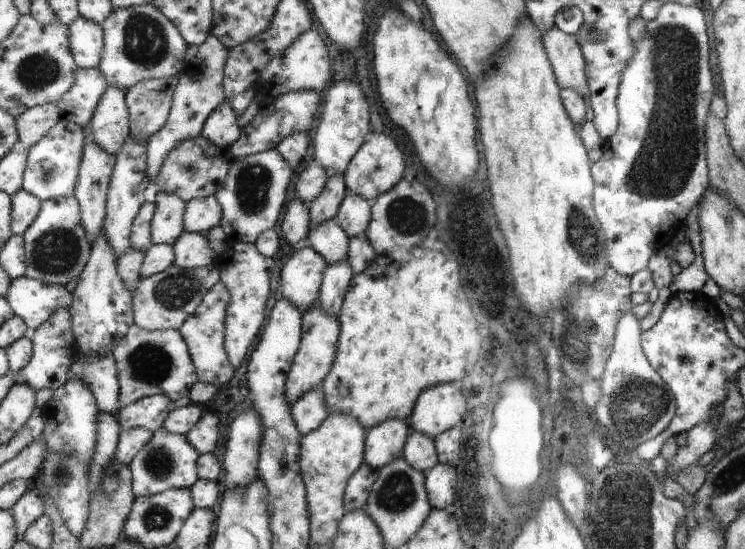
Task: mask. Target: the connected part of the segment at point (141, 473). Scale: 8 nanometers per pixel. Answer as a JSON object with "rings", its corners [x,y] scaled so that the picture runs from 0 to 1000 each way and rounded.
{"rings":[[[215,781],[208,787],[208,796],[174,847],[179,860],[181,898],[185,905],[209,903],[230,889],[255,889],[267,872],[264,865],[266,832],[266,823],[252,805],[251,794],[231,791],[224,783]]]}

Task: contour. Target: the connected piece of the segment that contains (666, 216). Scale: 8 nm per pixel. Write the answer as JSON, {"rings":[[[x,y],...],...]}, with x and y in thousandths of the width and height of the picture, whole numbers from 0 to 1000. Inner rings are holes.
{"rings":[[[907,4],[891,5],[886,11],[882,33],[868,40],[867,66],[854,77],[852,104],[848,106],[847,117],[836,133],[830,179],[830,240],[824,250],[809,257],[813,281],[800,295],[795,317],[799,322],[799,384],[815,434],[816,483],[831,494],[832,499],[843,501],[843,506],[868,488],[878,459],[902,450],[902,441],[907,441],[907,415],[913,415],[913,410],[919,412],[919,406],[923,404],[921,393],[929,386],[933,372],[942,364],[945,352],[954,341],[953,304],[949,299],[949,215],[952,213],[950,197],[954,197],[953,186],[958,182],[958,146],[956,146],[953,117],[950,117],[950,95],[953,95],[950,80],[953,80],[953,73],[948,62],[948,33],[940,15],[918,11],[907,7]]]}

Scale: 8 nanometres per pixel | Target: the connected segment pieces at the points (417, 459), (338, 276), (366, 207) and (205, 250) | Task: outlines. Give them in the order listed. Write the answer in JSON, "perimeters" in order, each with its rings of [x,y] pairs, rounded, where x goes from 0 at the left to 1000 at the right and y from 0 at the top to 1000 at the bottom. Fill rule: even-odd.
{"perimeters":[[[[553,785],[548,796],[546,816],[542,818],[542,834],[558,856],[572,862],[583,854],[588,845],[588,821],[584,814],[584,801],[580,801],[573,791],[564,791],[562,785]]],[[[467,475],[439,483],[426,554],[438,572],[446,572],[454,579],[472,505],[472,490]]],[[[464,344],[452,386],[451,403],[456,415],[464,423],[467,434],[490,432],[498,403],[498,373],[499,370],[486,357],[478,357]]],[[[247,421],[232,448],[235,483],[246,486],[247,492],[260,492],[260,488],[285,483],[291,468],[277,426]]]]}

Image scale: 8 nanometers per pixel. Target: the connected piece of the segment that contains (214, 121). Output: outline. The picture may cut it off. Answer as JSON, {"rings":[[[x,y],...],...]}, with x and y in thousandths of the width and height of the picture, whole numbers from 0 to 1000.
{"rings":[[[302,182],[299,189],[278,215],[270,242],[274,251],[290,260],[290,266],[306,273],[325,248],[319,209],[315,199]]]}

